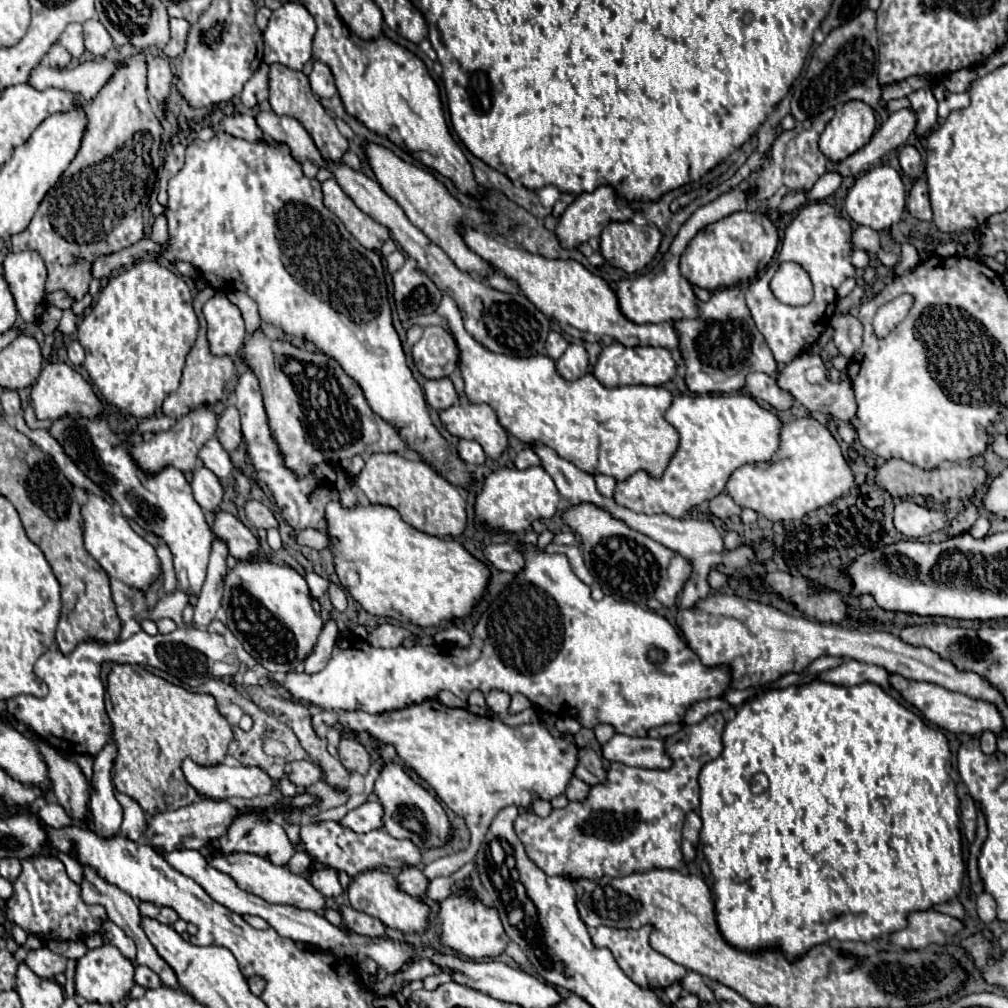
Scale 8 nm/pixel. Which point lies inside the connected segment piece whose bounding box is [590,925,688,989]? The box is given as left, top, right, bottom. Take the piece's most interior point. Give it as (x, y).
(647, 968)

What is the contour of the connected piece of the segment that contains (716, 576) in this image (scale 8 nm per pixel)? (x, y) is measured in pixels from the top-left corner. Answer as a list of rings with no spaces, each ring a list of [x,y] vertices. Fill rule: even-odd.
[[[710,569],[710,573],[708,573],[708,585],[710,585],[712,589],[718,591],[726,585],[726,581],[728,581],[728,575],[724,575],[724,573],[718,571],[718,569]]]

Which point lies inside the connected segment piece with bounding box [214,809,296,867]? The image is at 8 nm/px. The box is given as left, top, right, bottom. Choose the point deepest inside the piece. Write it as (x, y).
(254, 832)

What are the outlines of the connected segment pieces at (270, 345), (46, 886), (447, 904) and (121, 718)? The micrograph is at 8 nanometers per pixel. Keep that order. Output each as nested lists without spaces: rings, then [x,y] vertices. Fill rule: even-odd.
[[[256,329],[244,341],[240,349],[240,357],[242,357],[242,363],[246,363],[258,377],[260,389],[264,395],[264,405],[268,405],[268,419],[270,419],[274,439],[280,445],[286,465],[294,469],[300,477],[308,475],[312,465],[322,461],[332,461],[334,453],[350,453],[350,457],[354,457],[354,455],[362,455],[362,451],[364,453],[408,451],[408,445],[400,437],[400,431],[370,409],[360,385],[352,377],[348,377],[334,359],[330,357],[324,359],[322,351],[306,351],[300,347],[294,347],[288,341],[268,339],[262,329]]]
[[[24,859],[22,873],[12,887],[14,895],[6,901],[8,921],[20,925],[28,935],[36,935],[42,941],[84,941],[90,933],[98,933],[108,919],[102,905],[86,905],[82,901],[80,885],[70,881],[60,859]]]
[[[464,893],[460,897],[450,895],[446,901],[440,903],[440,935],[442,943],[460,955],[468,959],[484,959],[484,957],[496,957],[504,951],[508,937],[504,933],[504,927],[500,923],[500,917],[496,909],[490,909],[482,905],[480,901],[474,901],[474,893]]]
[[[116,665],[116,671],[112,669],[106,675],[108,695],[112,701],[110,709],[110,721],[114,729],[114,741],[118,745],[118,757],[114,761],[112,769],[112,781],[116,789],[132,799],[138,801],[138,805],[148,813],[150,817],[156,813],[164,813],[170,809],[178,809],[184,805],[190,805],[198,799],[198,793],[194,787],[190,787],[182,775],[182,761],[190,757],[196,765],[210,767],[224,761],[230,741],[234,739],[230,723],[218,713],[216,701],[212,695],[200,695],[186,691],[184,687],[178,687],[150,671],[146,671],[140,665]]]

